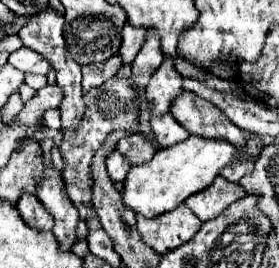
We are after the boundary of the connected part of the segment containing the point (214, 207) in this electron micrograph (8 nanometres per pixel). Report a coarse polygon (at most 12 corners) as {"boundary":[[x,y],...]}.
{"boundary":[[216,177],[184,203],[206,223],[244,197],[238,183]]}

